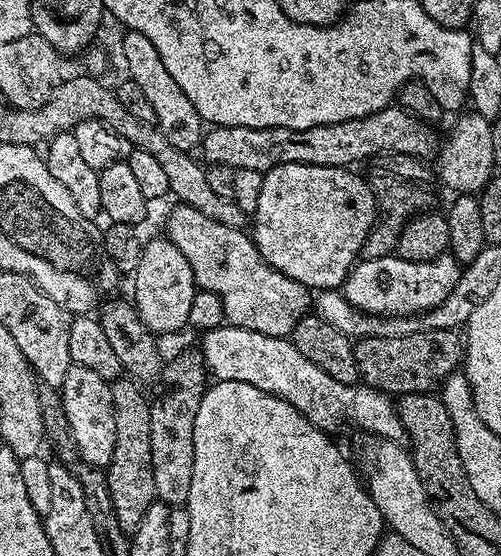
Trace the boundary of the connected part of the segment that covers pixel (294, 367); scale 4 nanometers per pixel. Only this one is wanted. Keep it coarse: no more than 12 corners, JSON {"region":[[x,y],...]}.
{"region":[[223,325],[201,339],[215,380],[288,401],[314,427],[395,441],[391,396],[332,381],[289,338]]}

